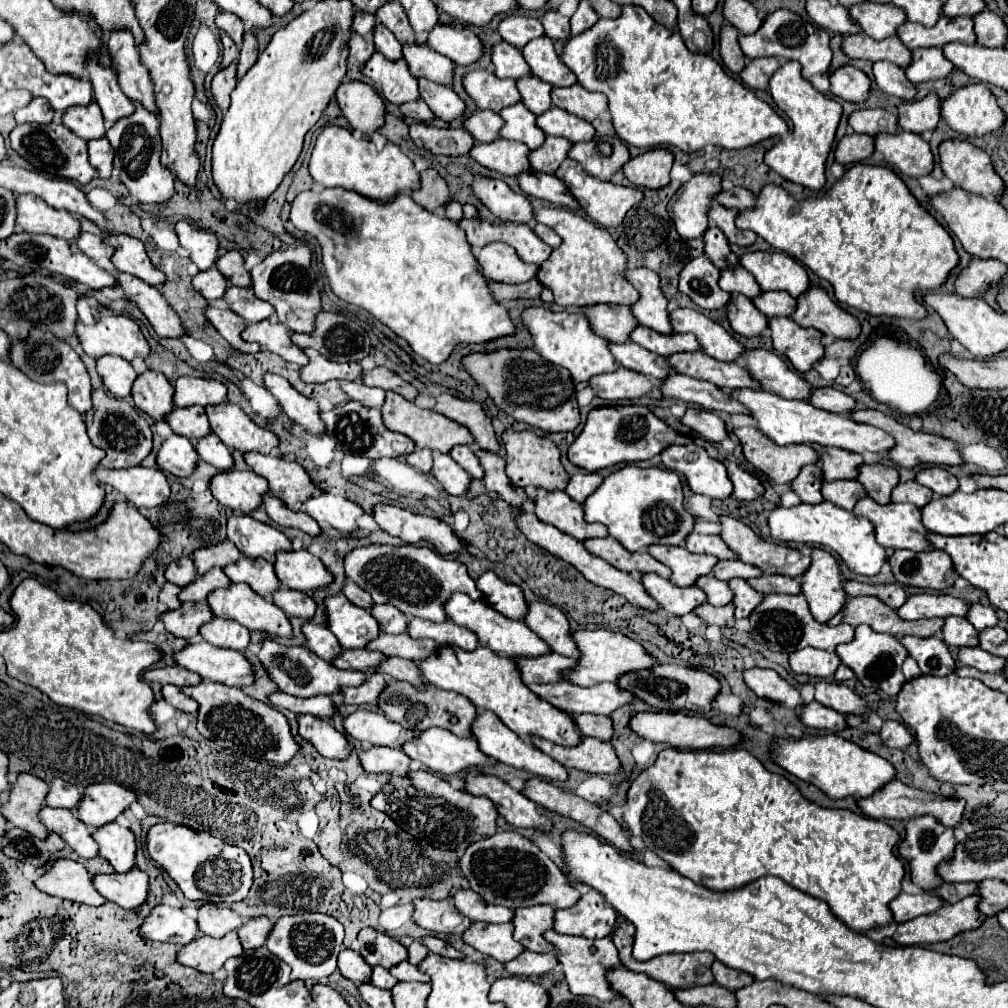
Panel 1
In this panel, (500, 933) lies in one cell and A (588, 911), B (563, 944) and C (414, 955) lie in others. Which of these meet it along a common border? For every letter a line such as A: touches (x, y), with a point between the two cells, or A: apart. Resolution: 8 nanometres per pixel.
A: apart
B: apart
C: apart

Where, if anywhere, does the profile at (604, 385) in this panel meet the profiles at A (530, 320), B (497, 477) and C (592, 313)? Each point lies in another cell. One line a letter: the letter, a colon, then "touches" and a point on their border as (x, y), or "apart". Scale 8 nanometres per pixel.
A: touches (603, 373)
B: apart
C: apart

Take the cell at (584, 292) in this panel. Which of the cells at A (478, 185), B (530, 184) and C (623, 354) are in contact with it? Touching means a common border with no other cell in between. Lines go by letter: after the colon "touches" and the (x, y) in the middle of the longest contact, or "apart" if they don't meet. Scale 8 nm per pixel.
A: touches (533, 214)
B: touches (567, 208)
C: apart

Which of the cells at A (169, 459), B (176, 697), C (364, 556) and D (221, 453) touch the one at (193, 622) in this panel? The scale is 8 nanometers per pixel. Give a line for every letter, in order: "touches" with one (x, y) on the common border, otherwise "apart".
A: apart
B: apart
C: apart
D: apart

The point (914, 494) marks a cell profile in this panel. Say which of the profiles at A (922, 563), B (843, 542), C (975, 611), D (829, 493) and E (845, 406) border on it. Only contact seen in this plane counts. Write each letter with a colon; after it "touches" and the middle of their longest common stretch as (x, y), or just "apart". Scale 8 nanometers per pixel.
A: apart
B: apart
C: apart
D: apart
E: apart

